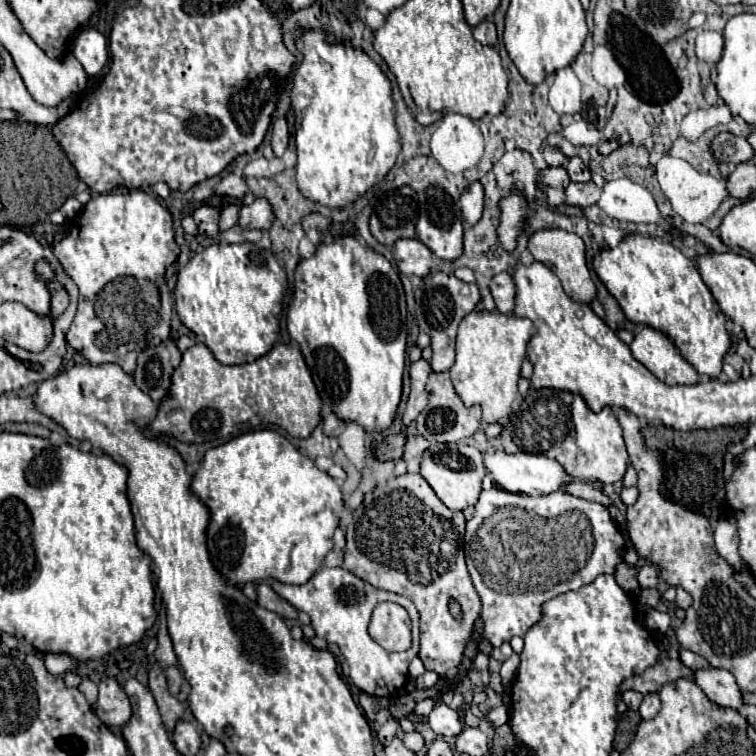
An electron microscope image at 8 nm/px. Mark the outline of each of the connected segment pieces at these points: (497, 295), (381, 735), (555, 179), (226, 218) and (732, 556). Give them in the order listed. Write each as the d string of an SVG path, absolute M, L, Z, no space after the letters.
M510 272L496 274L490 282L490 290L496 302L498 312L502 314L512 314L514 310L514 298L516 298L516 288L514 288L514 278Z
M388 720L380 730L378 730L378 740L386 746L390 744L390 740L396 736L396 730L398 730L398 722L396 720Z
M562 166L560 168L546 168L546 170L542 170L540 172L540 180L542 180L542 184L558 188L558 190L564 190L570 184L570 176L568 176L568 172Z
M228 205L223 207L220 213L219 230L226 231L235 226L238 221L239 207L236 205Z
M718 520L714 524L716 532L714 532L714 542L716 542L716 550L718 554L734 568L734 570L742 570L744 568L744 560L738 554L738 538L736 538L736 526L732 520Z

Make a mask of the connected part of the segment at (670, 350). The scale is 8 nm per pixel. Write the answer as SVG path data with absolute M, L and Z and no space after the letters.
M644 326L632 340L630 350L658 380L666 384L696 384L698 372L684 360L674 342L660 330Z

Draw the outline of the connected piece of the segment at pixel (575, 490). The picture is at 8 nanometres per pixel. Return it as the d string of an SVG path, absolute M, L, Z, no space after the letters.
M570 482L564 490L570 492L572 496L578 496L578 498L584 498L584 500L590 500L590 502L598 502L598 504L602 504L606 508L610 508L610 504L612 504L612 500L610 500L610 496L606 492L596 490L594 486L584 484L584 482Z

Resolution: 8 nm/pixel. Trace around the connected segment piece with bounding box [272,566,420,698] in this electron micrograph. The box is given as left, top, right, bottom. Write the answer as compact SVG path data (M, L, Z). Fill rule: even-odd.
M320 568L306 584L292 586L292 584L280 584L272 580L274 590L286 598L296 610L304 610L312 618L312 626L318 638L324 638L326 642L338 644L340 652L344 654L348 666L350 666L350 680L356 688L370 696L392 696L398 690L404 688L408 680L408 664L418 654L420 648L420 630L418 630L418 610L406 596L386 592L380 588L374 588L354 576L352 572L346 572L344 568ZM390 600L404 606L412 618L412 646L406 652L388 652L378 642L374 642L368 634L370 614L376 608L376 604Z

